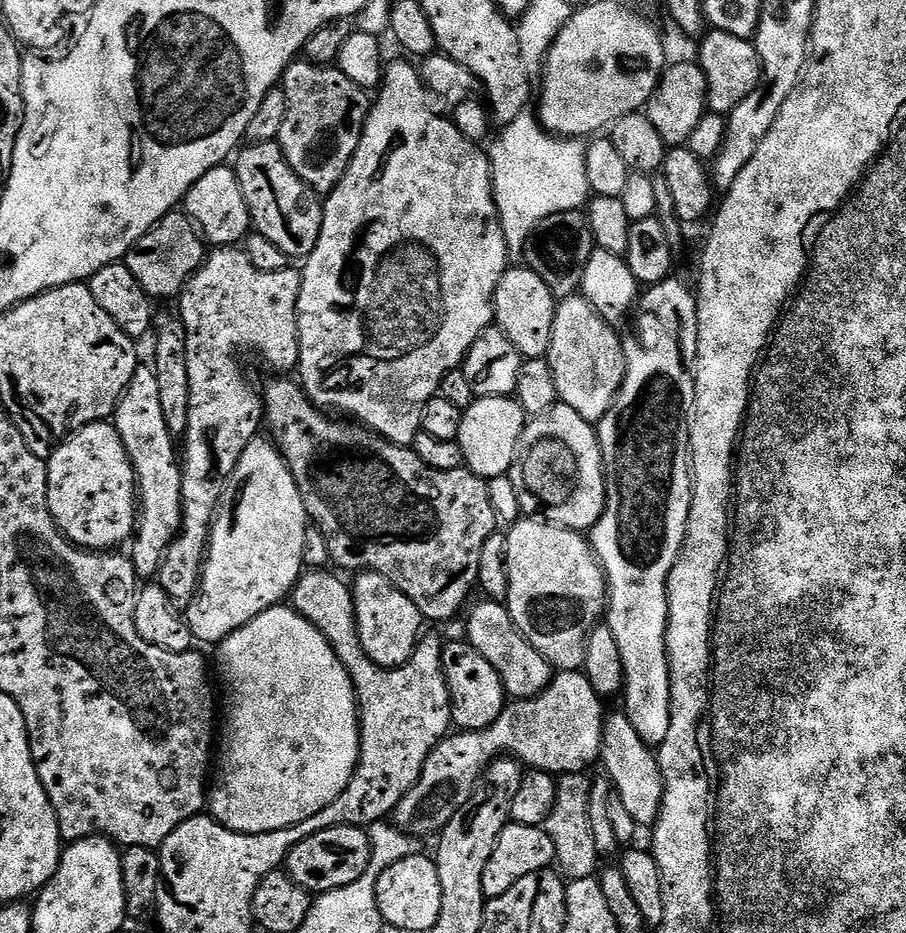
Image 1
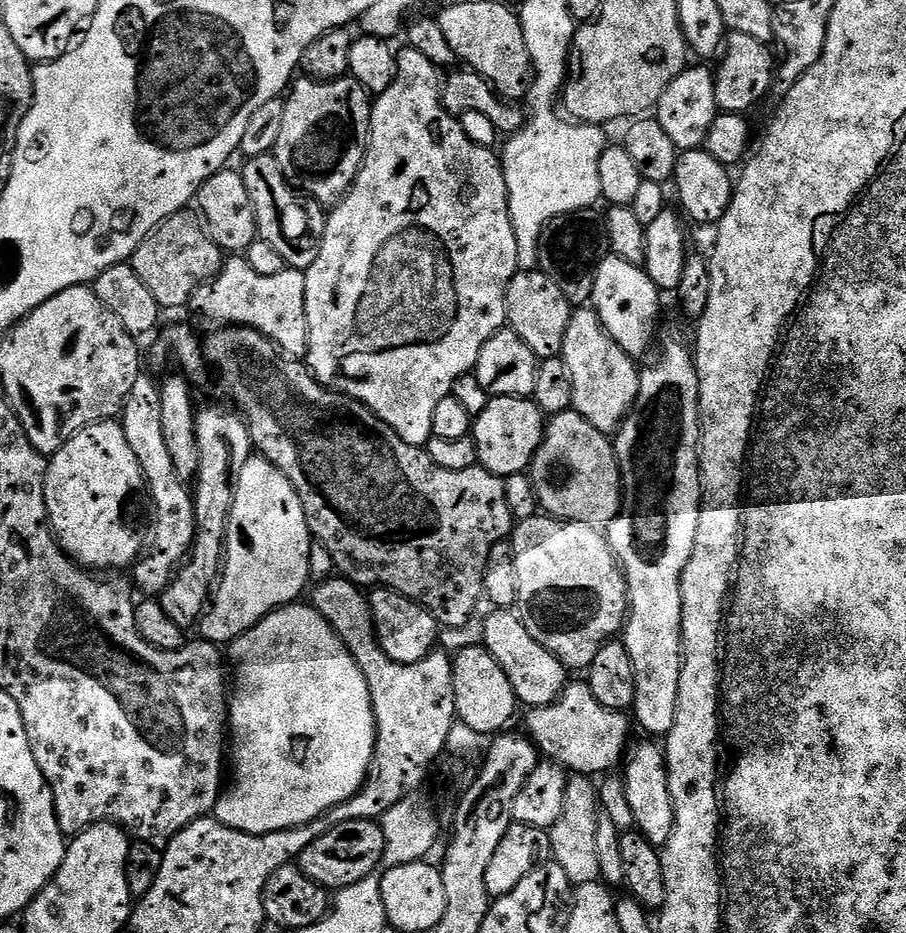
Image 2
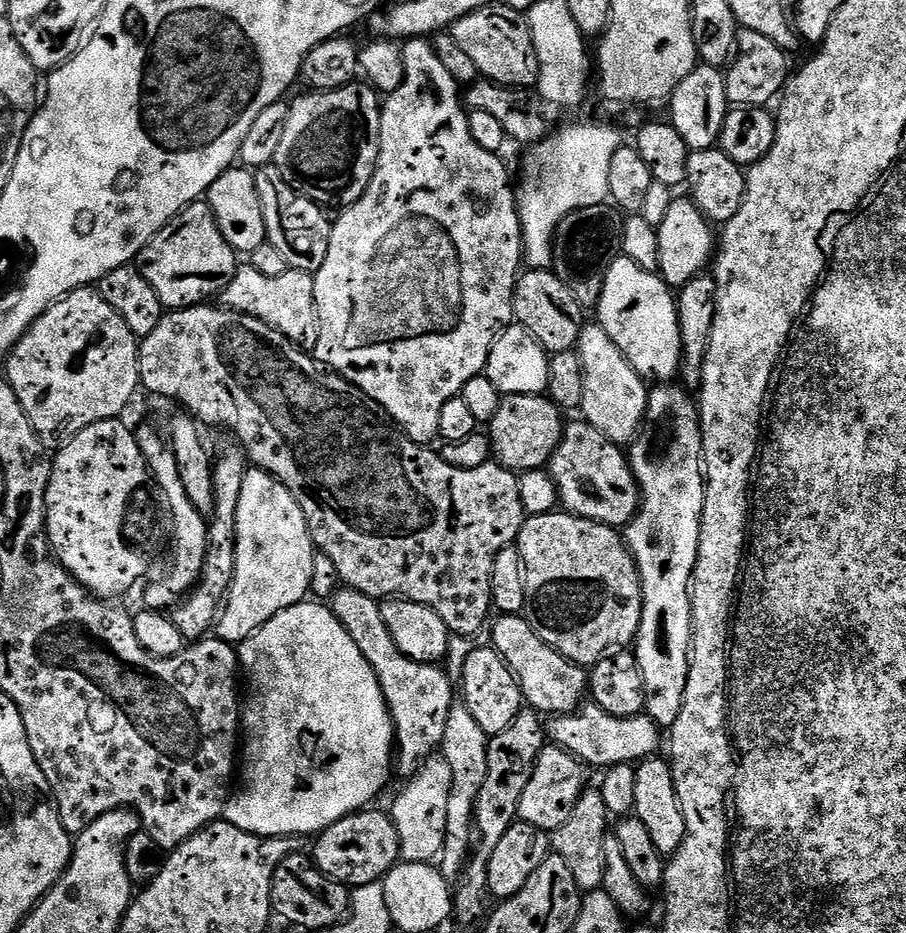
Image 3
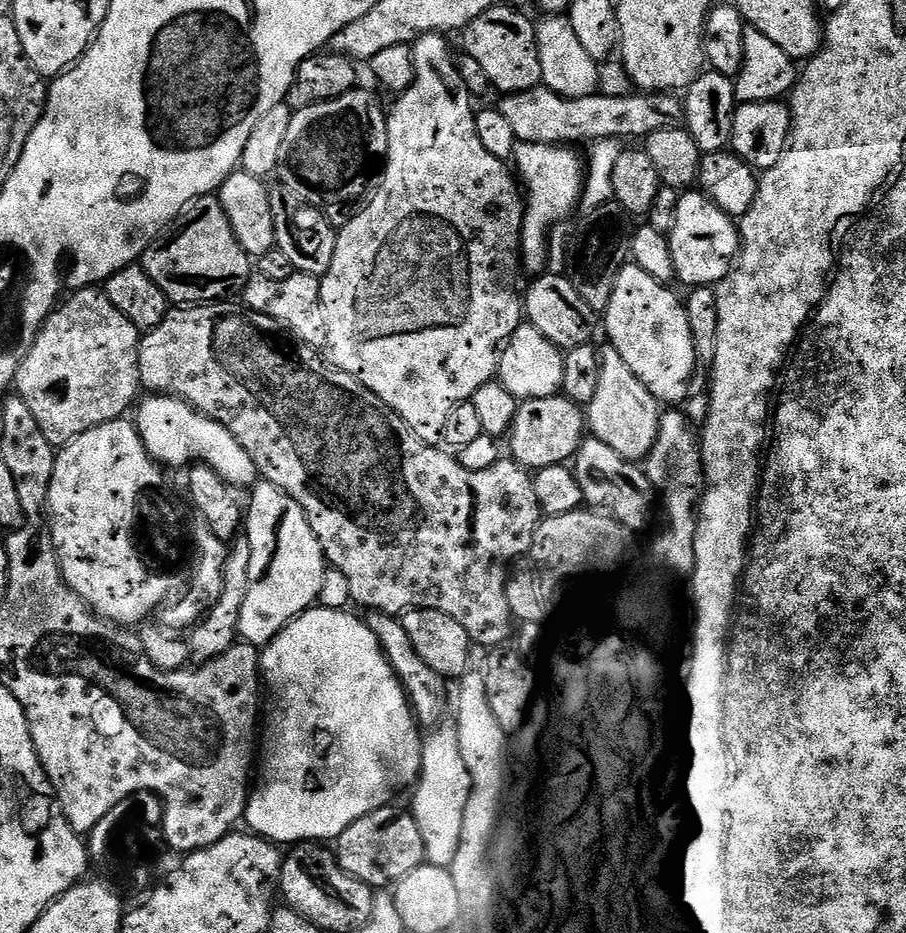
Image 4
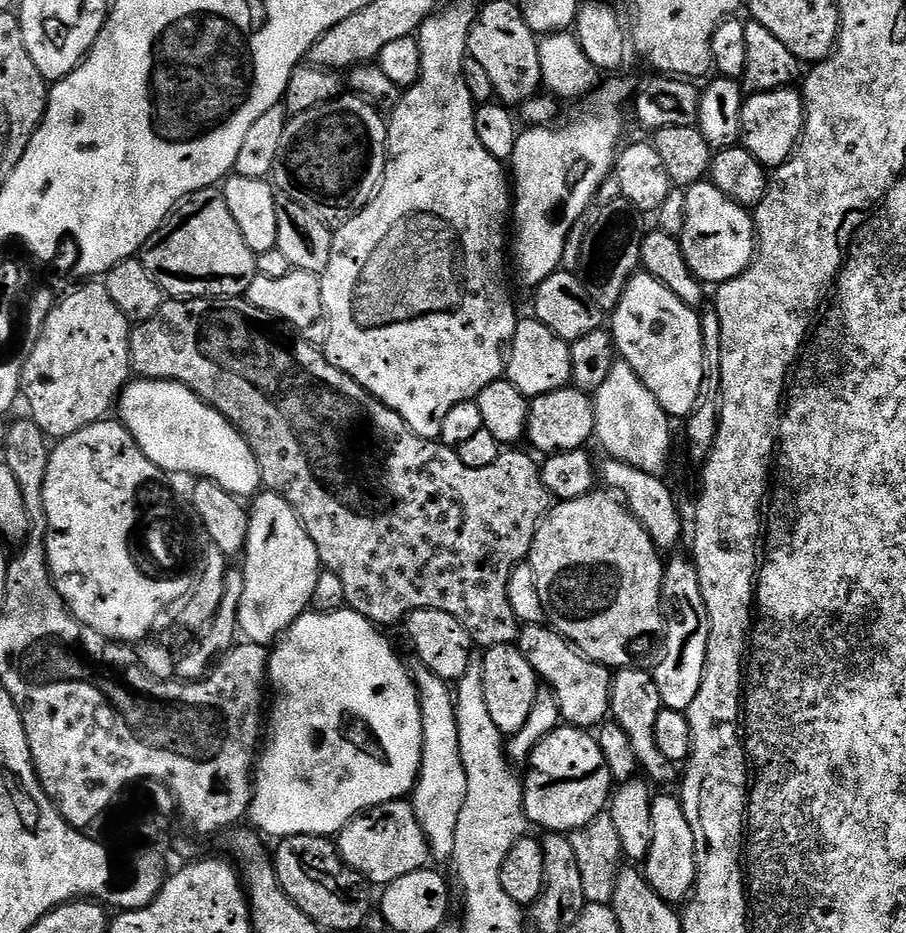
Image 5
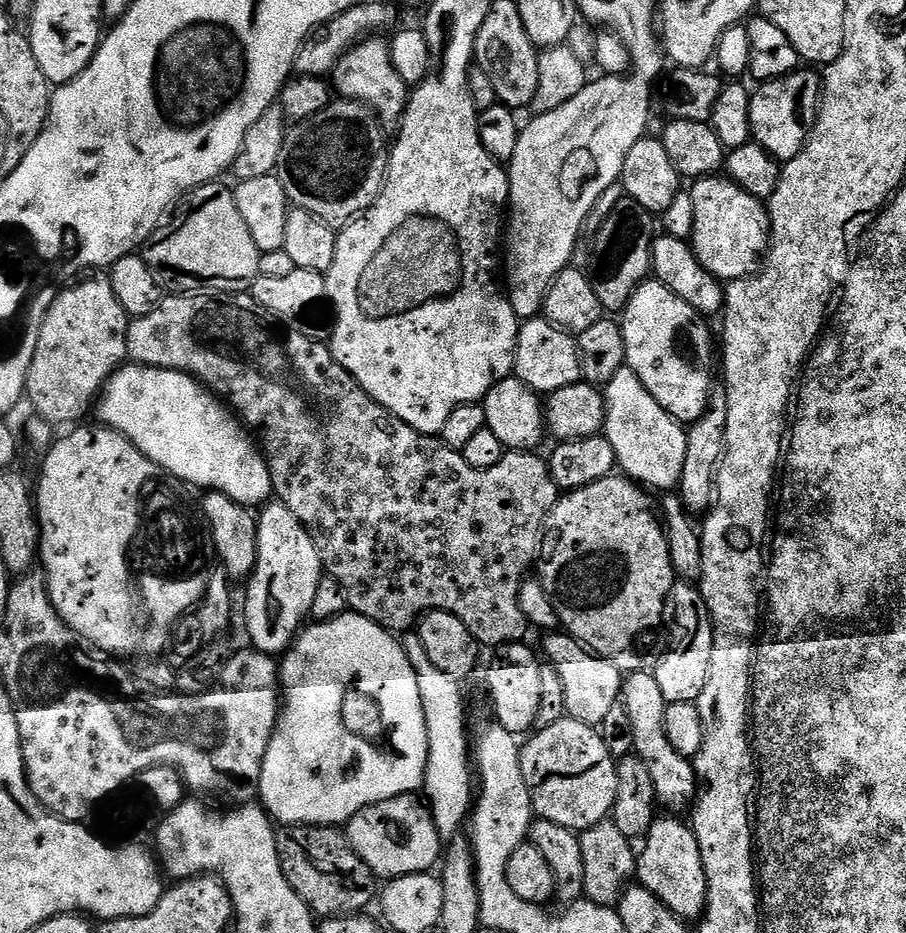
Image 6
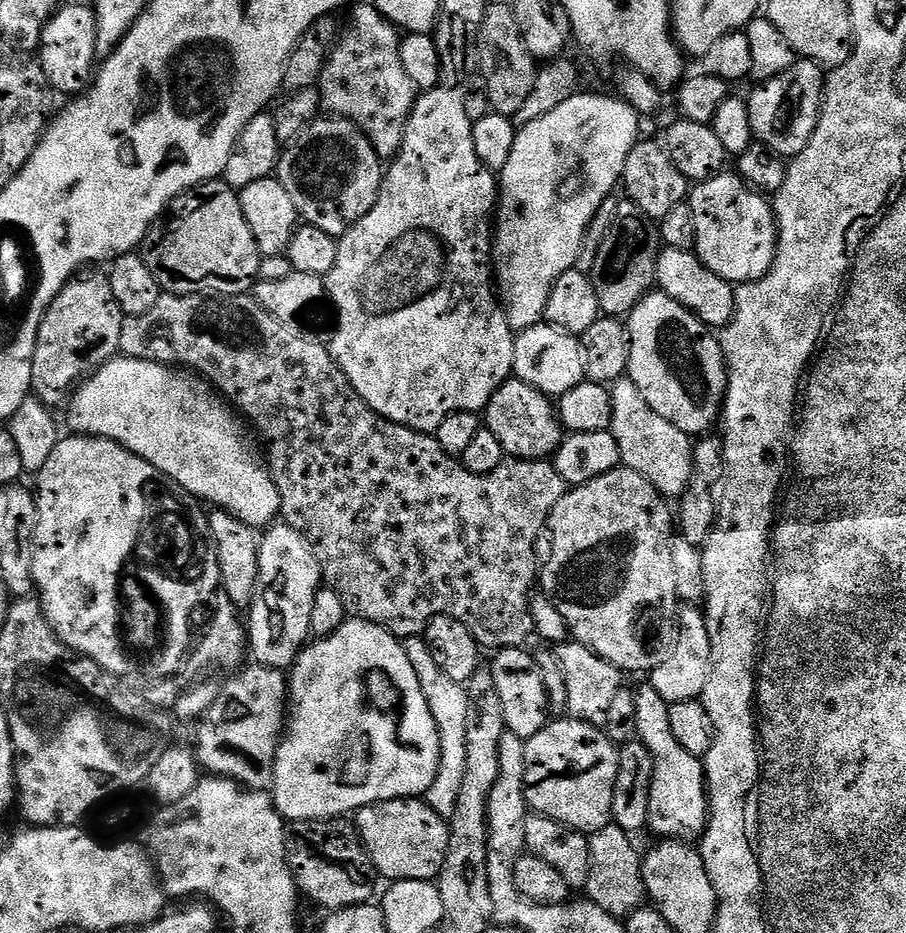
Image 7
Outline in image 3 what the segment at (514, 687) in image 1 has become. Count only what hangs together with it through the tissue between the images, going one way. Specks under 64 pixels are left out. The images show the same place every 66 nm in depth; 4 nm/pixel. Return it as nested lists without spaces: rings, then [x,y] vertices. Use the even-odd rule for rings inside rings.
[[[497,615],[491,621],[491,628],[491,647],[495,648],[497,654],[503,658],[506,666],[510,666],[510,670],[516,676],[520,692],[524,696],[524,704],[533,712],[537,714],[549,712],[549,717],[555,718],[575,712],[585,703],[590,692],[589,669],[570,662],[565,656],[558,654],[558,650],[546,646],[546,642],[542,642],[542,638],[534,634],[530,622],[525,620],[523,615]]]

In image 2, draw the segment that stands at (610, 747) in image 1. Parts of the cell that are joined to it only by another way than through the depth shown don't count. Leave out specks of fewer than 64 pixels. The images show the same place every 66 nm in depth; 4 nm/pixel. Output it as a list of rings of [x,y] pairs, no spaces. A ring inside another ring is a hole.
[[[633,743],[627,749],[626,759],[622,764],[622,779],[626,786],[626,799],[630,802],[631,812],[634,813],[635,831],[660,850],[670,838],[676,819],[668,785],[668,758],[665,749],[656,745],[659,743],[648,743],[652,744]]]

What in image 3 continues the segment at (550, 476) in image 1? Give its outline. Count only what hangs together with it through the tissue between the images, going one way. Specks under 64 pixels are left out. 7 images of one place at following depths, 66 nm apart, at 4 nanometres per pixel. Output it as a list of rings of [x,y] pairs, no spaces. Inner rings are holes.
[[[587,422],[569,423],[560,445],[554,450],[546,468],[553,482],[563,511],[599,524],[609,524],[620,530],[632,521],[640,509],[640,488],[628,465],[625,449],[607,440],[597,428]]]

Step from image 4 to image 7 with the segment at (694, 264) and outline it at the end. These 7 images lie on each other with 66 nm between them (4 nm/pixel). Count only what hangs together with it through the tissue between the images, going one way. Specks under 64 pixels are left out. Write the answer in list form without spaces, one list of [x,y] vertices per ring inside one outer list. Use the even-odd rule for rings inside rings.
[[[725,170],[709,180],[701,180],[691,189],[690,203],[694,214],[696,234],[695,253],[714,274],[729,280],[733,286],[749,284],[761,280],[772,268],[776,257],[776,213],[773,205],[768,204],[763,195],[751,188],[735,171]]]

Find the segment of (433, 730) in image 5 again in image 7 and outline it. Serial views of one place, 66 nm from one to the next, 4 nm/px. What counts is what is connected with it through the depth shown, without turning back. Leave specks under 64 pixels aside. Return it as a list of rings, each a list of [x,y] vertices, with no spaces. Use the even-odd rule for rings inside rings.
[[[407,637],[406,647],[410,666],[414,666],[414,674],[418,674],[422,694],[426,694],[426,706],[430,706],[430,714],[434,714],[440,739],[440,769],[434,782],[428,787],[426,802],[440,816],[450,818],[454,814],[454,802],[458,802],[458,789],[462,787],[462,778],[466,774],[468,689],[465,685],[454,682],[454,678],[446,678],[446,674],[442,674],[438,662],[434,662],[434,654],[430,654],[428,644],[423,638]]]

